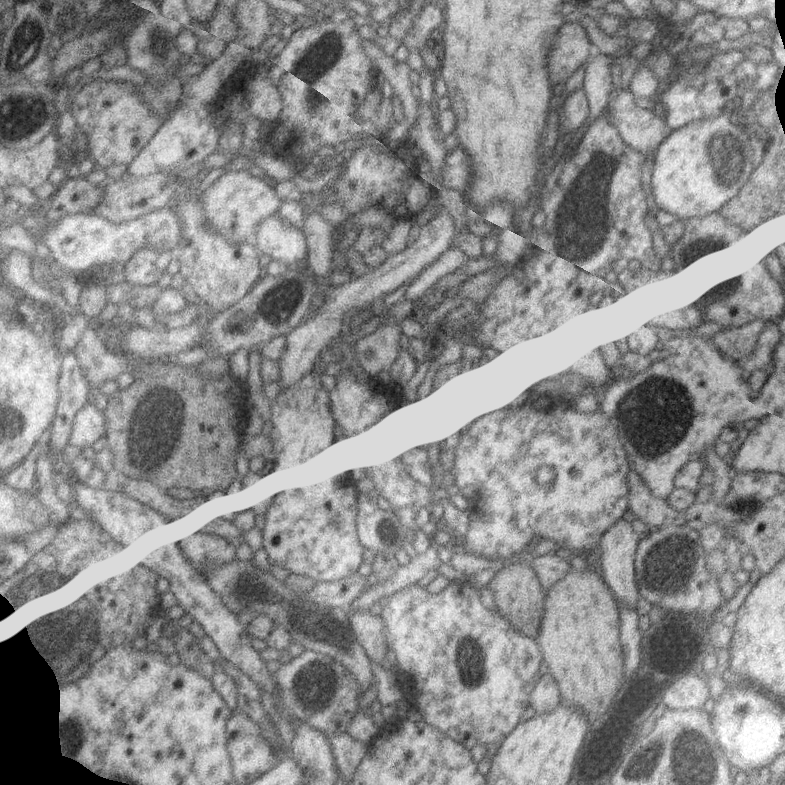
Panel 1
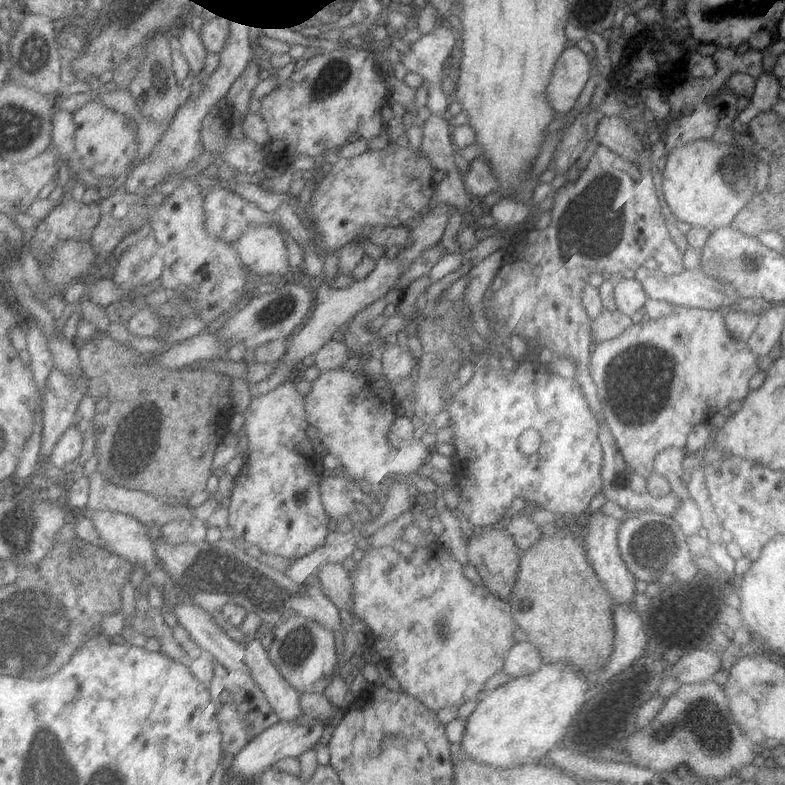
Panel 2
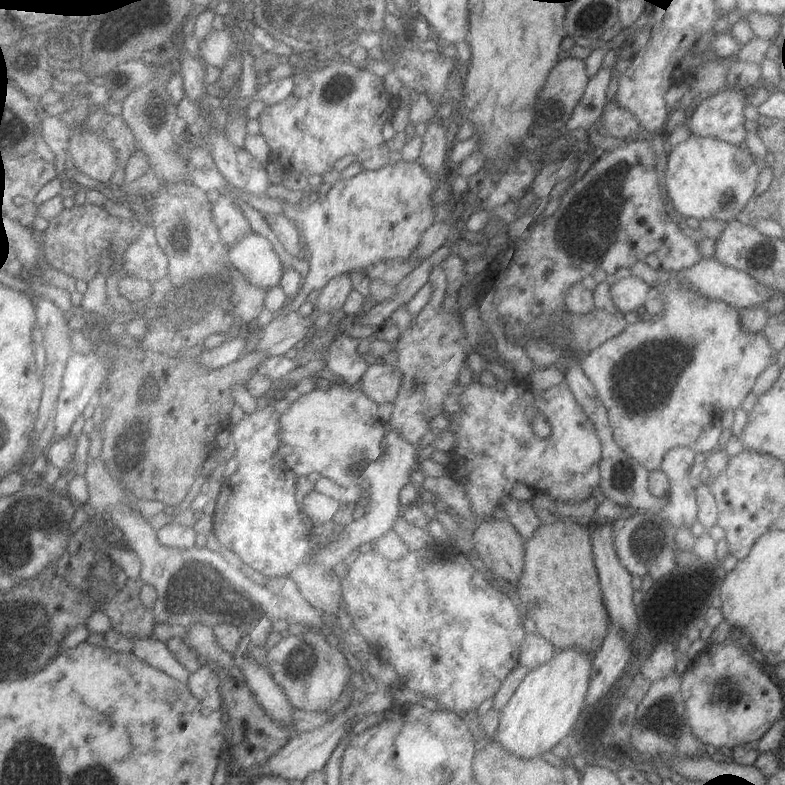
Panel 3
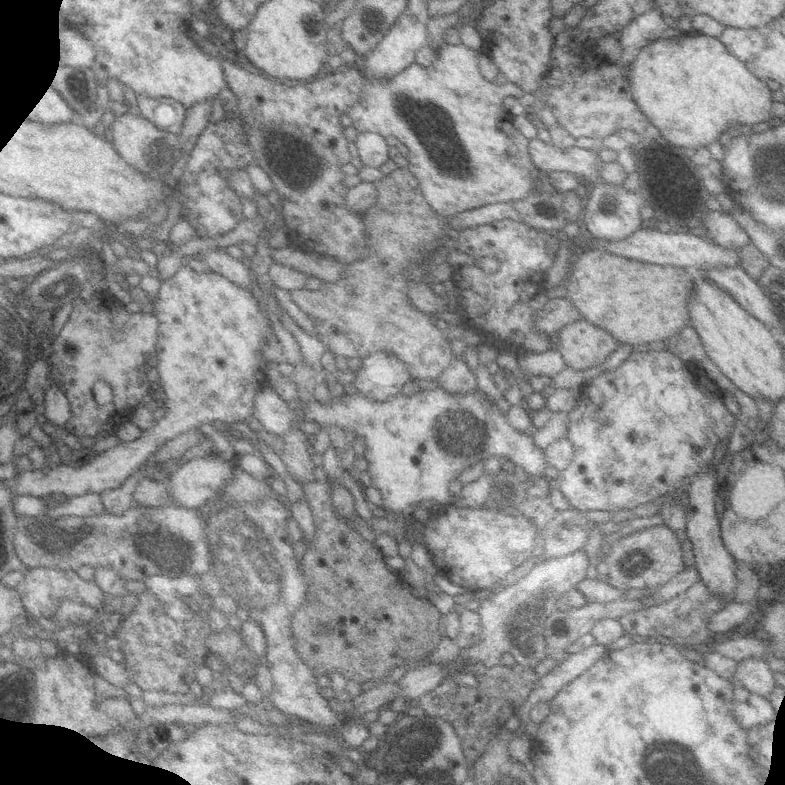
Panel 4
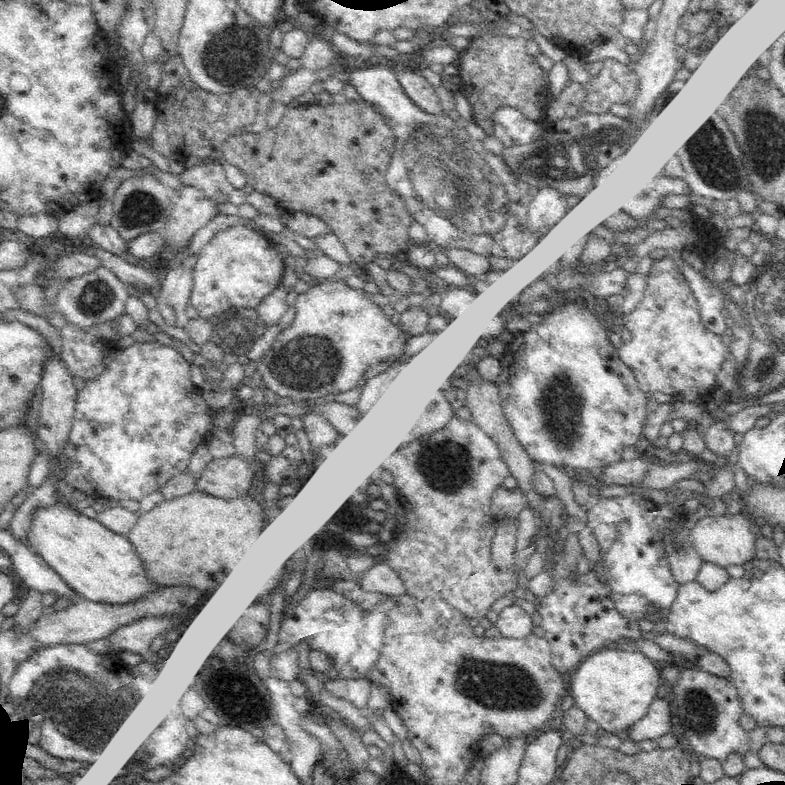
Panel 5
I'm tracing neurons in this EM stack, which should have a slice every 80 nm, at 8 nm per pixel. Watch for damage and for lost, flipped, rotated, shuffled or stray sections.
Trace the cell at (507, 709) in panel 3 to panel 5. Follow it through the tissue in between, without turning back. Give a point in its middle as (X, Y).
(101, 566)

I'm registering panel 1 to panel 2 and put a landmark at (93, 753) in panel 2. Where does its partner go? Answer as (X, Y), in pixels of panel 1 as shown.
(116, 757)

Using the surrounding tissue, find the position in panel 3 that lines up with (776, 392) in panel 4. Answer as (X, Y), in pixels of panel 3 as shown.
(514, 738)

